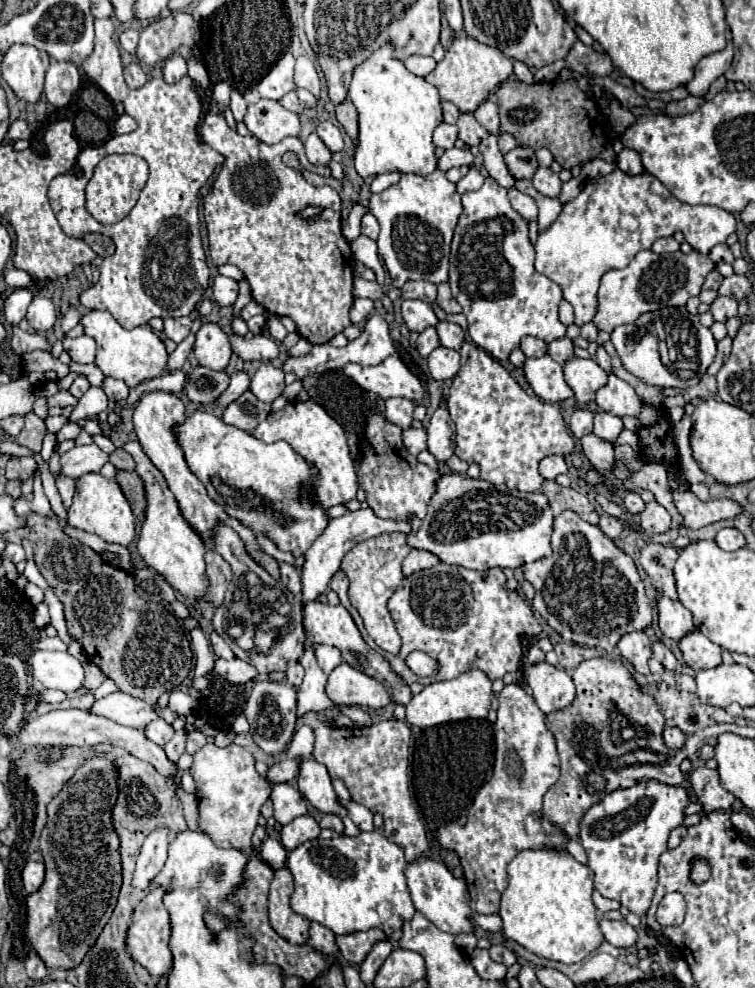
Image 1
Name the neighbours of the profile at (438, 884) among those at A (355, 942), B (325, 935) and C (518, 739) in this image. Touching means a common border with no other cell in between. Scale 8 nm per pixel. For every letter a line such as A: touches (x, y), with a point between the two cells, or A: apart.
A: apart
B: apart
C: touches (469, 894)

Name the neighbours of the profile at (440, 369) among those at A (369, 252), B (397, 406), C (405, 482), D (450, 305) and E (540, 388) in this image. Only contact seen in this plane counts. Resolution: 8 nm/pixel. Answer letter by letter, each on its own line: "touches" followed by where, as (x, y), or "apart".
A: apart
B: apart
C: apart
D: apart
E: apart

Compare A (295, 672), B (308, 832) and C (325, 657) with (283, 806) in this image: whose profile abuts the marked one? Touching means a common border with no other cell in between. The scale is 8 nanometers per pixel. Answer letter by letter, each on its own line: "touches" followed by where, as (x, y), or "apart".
A: apart
B: touches (295, 818)
C: apart

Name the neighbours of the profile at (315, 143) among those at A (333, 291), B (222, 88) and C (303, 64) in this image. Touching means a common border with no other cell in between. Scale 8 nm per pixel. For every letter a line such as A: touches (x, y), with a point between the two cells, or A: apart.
A: touches (307, 157)
B: apart
C: apart

